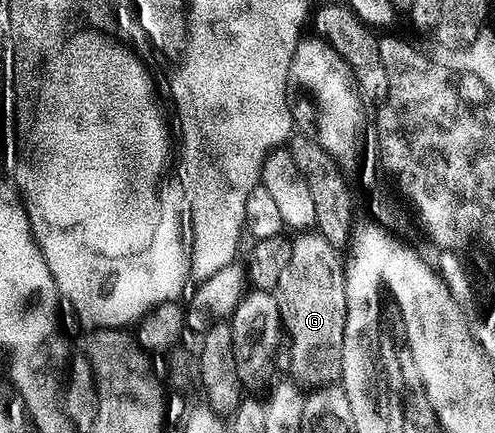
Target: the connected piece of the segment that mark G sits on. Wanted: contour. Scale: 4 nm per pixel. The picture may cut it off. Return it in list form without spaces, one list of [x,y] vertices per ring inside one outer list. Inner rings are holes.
[[[301,230],[292,237],[293,249],[291,250],[291,258],[287,261],[286,268],[283,269],[283,275],[279,278],[275,289],[275,295],[279,302],[279,312],[281,314],[281,322],[283,325],[284,335],[287,337],[288,343],[291,344],[291,366],[289,372],[294,380],[302,386],[324,386],[338,379],[341,371],[341,355],[343,354],[343,330],[347,322],[347,294],[345,293],[345,269],[346,265],[342,262],[342,253],[335,246],[331,246],[331,242],[327,242],[327,238],[323,238],[321,233],[316,230]]]

